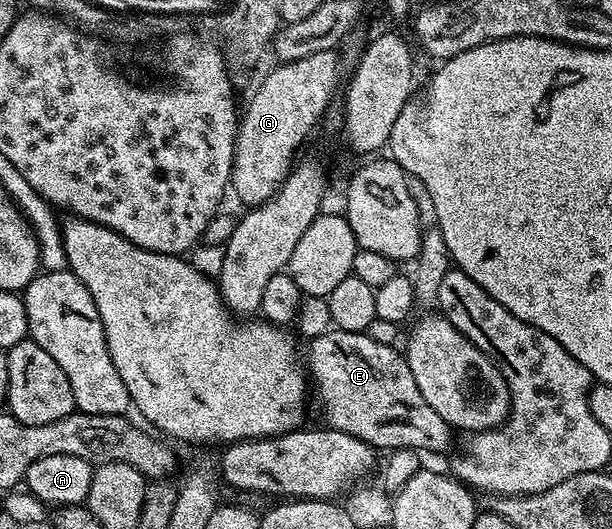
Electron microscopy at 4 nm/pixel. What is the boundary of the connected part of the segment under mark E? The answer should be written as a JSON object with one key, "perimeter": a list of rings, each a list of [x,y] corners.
{"perimeter":[[[335,327],[328,330],[327,333],[318,335],[311,338],[307,342],[308,353],[306,349],[306,369],[310,374],[311,384],[314,389],[320,392],[320,409],[324,412],[327,428],[337,429],[338,431],[346,431],[346,435],[354,435],[354,439],[362,439],[367,445],[372,446],[377,451],[391,451],[394,449],[415,449],[421,454],[427,455],[427,453],[444,453],[452,445],[452,435],[454,435],[454,429],[448,425],[445,419],[442,419],[441,415],[438,415],[437,411],[434,411],[430,404],[426,403],[418,386],[414,381],[413,372],[410,371],[410,367],[407,365],[407,359],[405,354],[401,352],[399,348],[387,345],[386,343],[377,343],[376,340],[370,339],[367,332],[355,333],[354,331],[342,331]]]}

